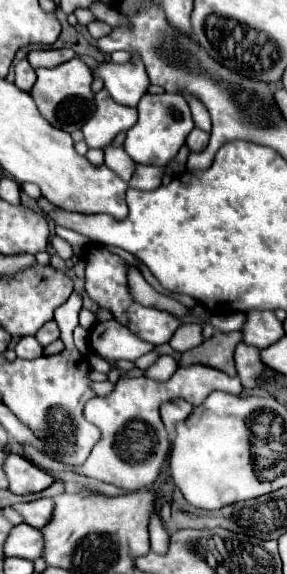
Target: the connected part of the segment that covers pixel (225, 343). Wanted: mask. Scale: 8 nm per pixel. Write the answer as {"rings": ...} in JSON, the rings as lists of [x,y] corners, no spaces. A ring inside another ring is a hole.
{"rings":[[[215,331],[215,335],[211,339],[205,339],[199,347],[185,351],[179,365],[205,363],[227,375],[237,375],[233,363],[233,351],[237,343],[241,343],[241,331],[231,331],[231,333]]]}

